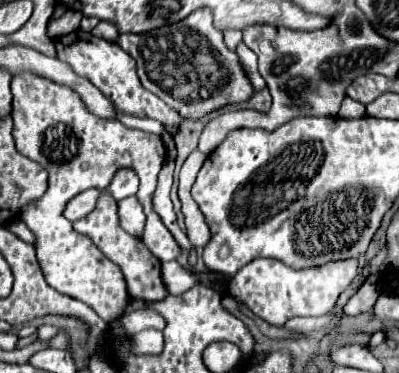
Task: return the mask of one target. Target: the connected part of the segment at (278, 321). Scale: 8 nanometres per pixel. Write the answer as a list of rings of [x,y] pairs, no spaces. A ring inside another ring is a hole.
[[[260,257],[244,265],[232,278],[235,287],[229,287],[231,295],[241,304],[250,307],[258,317],[270,325],[282,327],[292,317],[312,317],[328,313],[338,295],[348,287],[358,269],[358,257],[334,261],[308,269],[292,269],[278,259]]]

